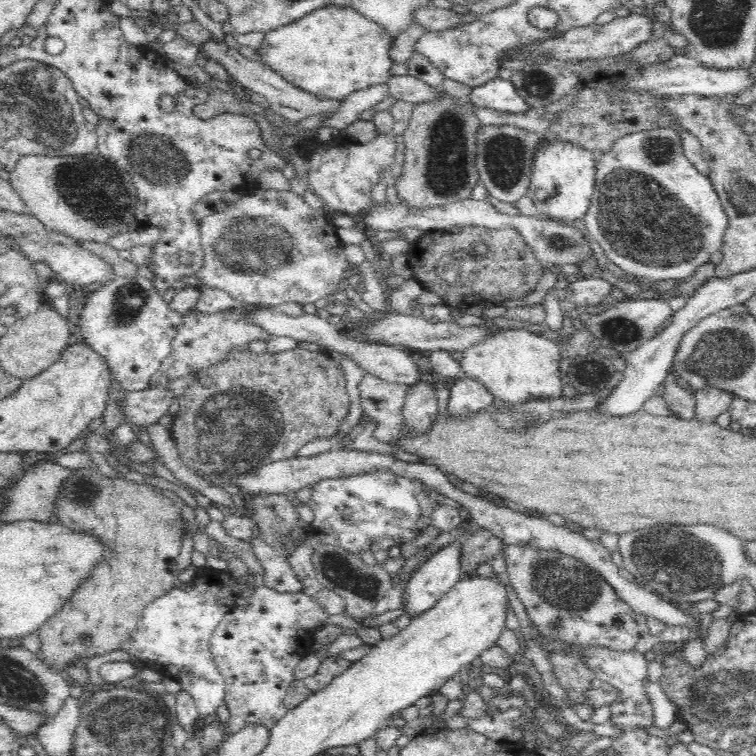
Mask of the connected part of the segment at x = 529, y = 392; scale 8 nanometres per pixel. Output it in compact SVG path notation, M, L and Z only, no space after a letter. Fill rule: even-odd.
M501 329L484 344L466 351L461 368L467 376L476 376L495 396L508 405L526 404L534 400L557 400L564 397L564 372L560 360L564 356L560 343L544 335L524 329Z

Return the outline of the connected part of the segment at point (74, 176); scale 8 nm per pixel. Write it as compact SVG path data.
M28 153L18 158L16 166L9 172L9 179L15 191L25 202L26 210L42 220L48 228L56 232L64 232L76 238L86 240L100 240L104 243L106 238L125 229L125 225L134 220L136 208L136 191L134 190L130 175L125 170L108 162L98 154L75 156L48 156L44 153Z

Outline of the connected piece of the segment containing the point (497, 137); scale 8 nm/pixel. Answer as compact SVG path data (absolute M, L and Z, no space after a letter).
M512 124L485 125L480 132L476 167L480 171L480 180L489 194L500 201L509 203L514 203L521 196L526 196L531 183L534 160L538 154L540 134Z

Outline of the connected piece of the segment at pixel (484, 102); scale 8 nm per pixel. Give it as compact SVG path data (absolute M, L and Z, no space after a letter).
M496 78L482 87L474 87L469 97L475 108L485 108L505 115L528 114L534 109L524 100L512 85L512 82Z

